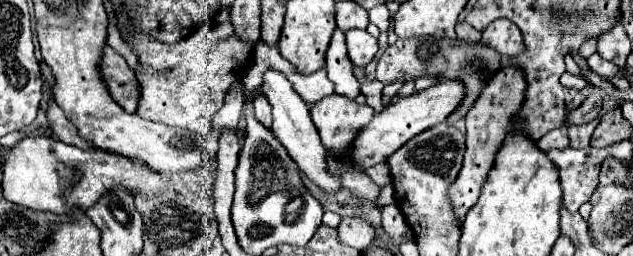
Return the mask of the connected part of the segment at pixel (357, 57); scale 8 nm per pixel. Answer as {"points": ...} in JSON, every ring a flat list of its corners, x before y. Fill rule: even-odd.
{"points":[[350,29,346,33,346,45,350,61,360,67,366,67,378,51,378,41,368,31,362,29]]}

